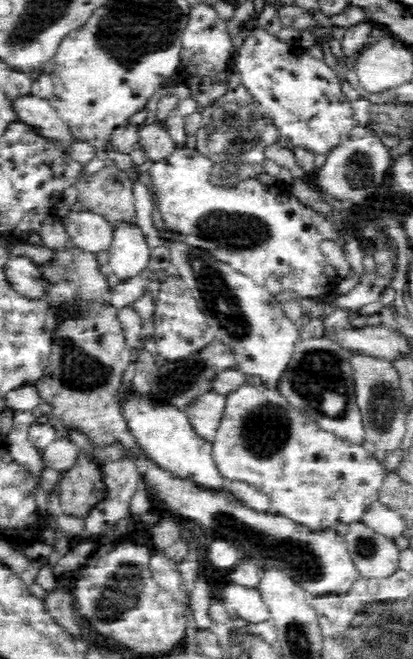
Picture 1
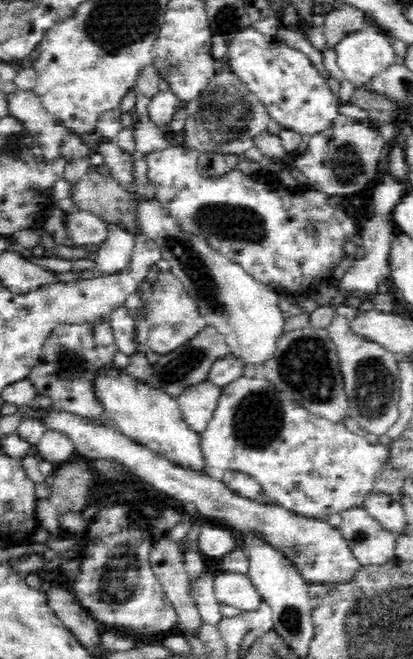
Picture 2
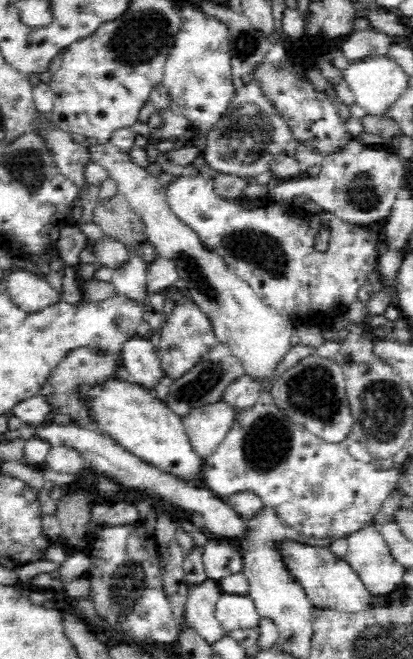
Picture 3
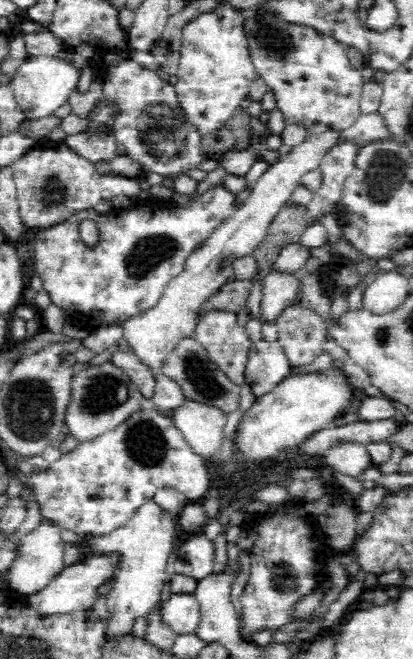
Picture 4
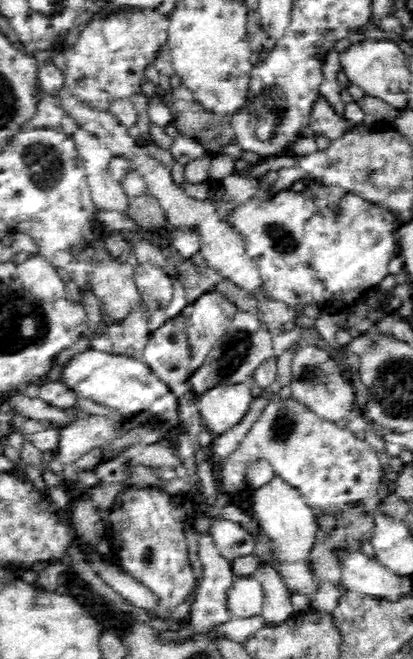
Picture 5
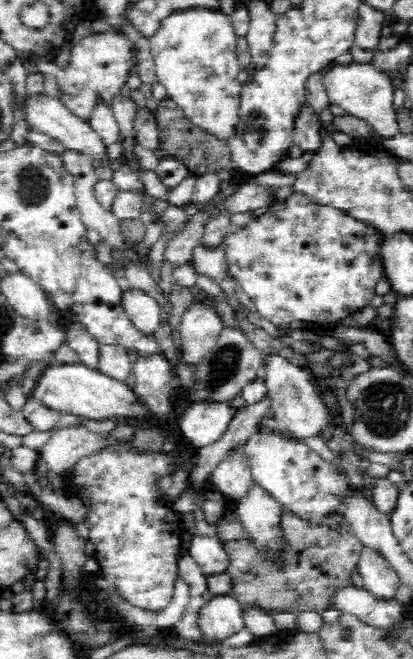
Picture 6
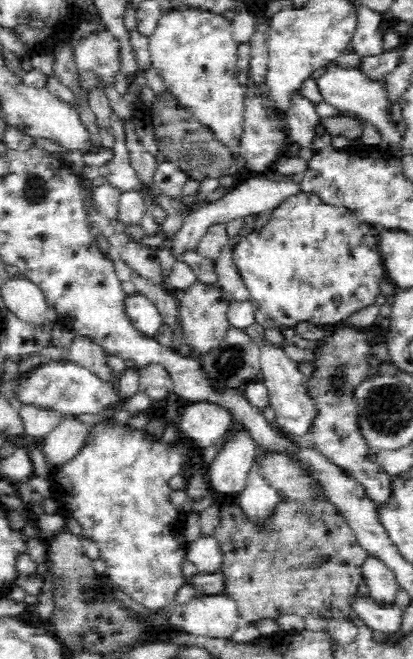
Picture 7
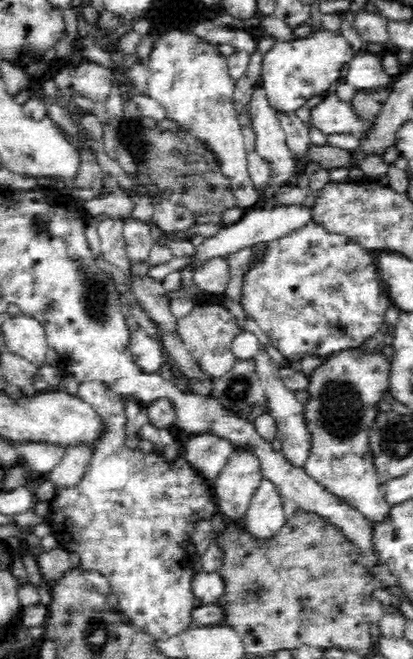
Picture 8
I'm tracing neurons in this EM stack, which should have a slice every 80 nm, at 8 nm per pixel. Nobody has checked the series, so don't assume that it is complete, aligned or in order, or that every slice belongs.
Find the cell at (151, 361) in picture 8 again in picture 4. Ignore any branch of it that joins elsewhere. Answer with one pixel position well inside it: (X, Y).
(279, 289)

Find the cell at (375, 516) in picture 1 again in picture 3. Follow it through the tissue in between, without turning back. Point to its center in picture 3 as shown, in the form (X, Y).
(401, 548)

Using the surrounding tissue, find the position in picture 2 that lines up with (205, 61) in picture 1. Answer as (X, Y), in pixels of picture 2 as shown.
(190, 51)

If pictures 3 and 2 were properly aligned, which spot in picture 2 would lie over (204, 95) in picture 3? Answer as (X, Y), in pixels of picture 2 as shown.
(186, 74)

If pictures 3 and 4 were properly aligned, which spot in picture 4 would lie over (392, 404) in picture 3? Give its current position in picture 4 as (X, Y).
(20, 404)

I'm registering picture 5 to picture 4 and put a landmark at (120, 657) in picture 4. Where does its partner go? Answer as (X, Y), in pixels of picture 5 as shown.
(312, 638)

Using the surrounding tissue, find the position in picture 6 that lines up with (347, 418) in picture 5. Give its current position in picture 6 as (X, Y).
(330, 438)

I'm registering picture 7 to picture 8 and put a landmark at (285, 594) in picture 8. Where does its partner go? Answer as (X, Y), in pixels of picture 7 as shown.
(277, 564)

